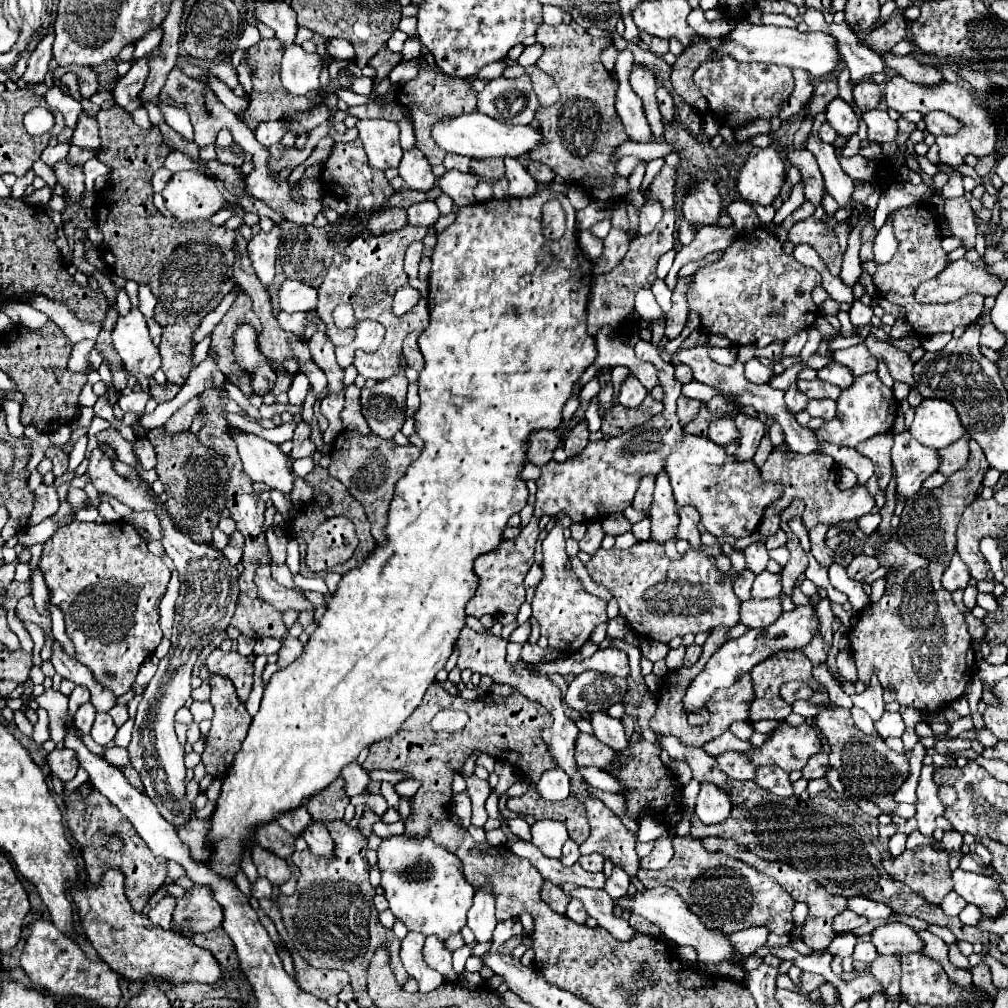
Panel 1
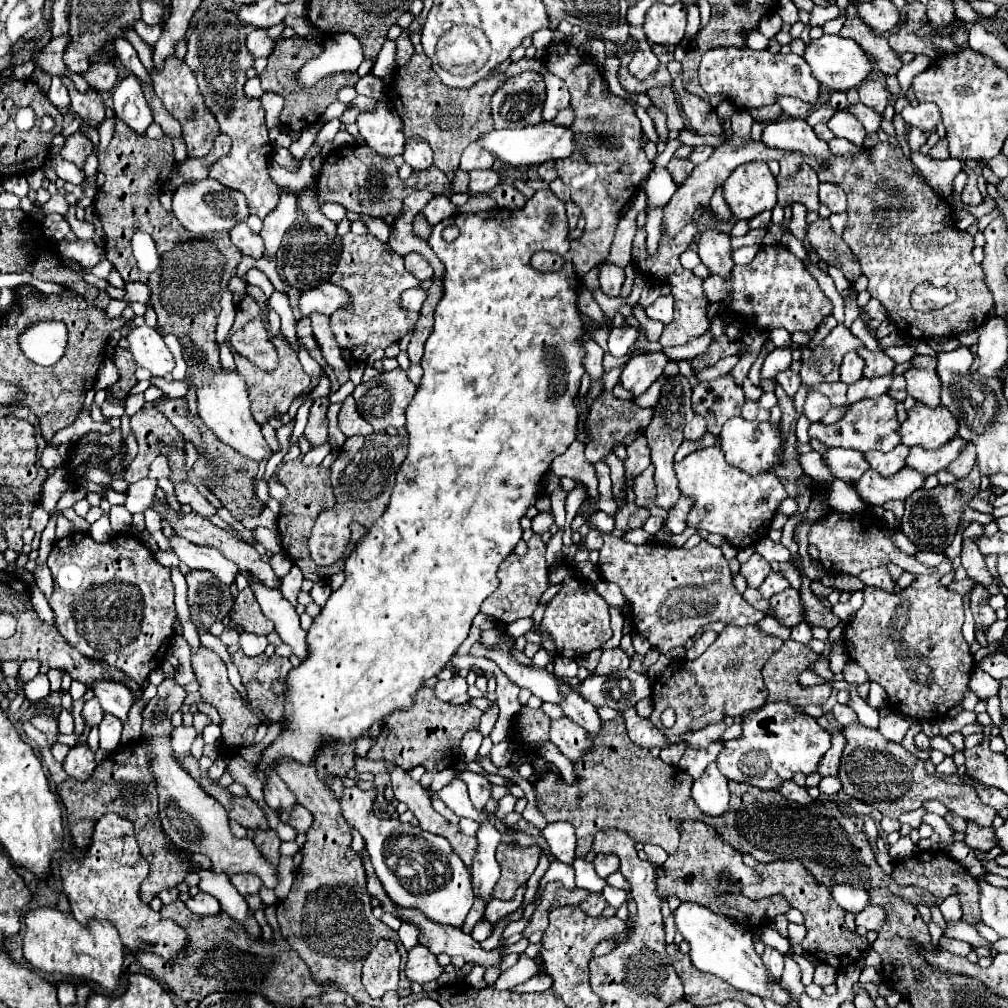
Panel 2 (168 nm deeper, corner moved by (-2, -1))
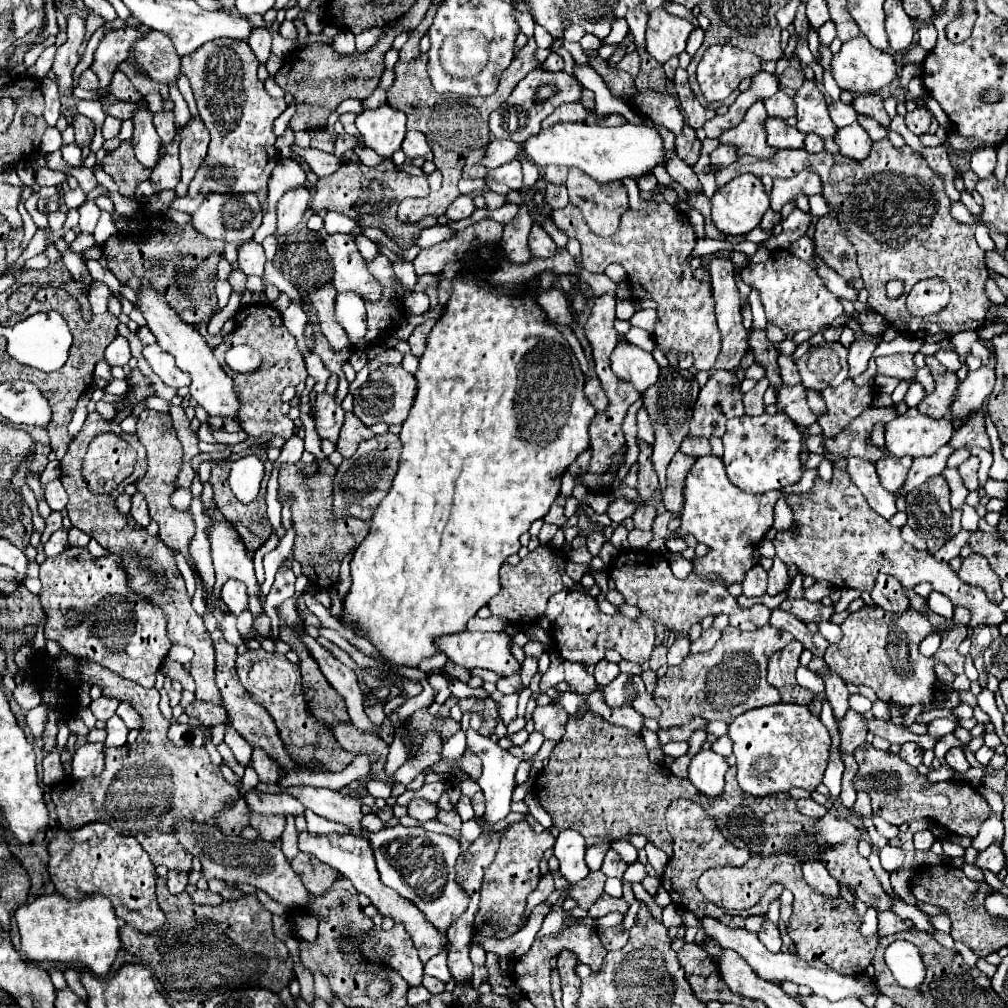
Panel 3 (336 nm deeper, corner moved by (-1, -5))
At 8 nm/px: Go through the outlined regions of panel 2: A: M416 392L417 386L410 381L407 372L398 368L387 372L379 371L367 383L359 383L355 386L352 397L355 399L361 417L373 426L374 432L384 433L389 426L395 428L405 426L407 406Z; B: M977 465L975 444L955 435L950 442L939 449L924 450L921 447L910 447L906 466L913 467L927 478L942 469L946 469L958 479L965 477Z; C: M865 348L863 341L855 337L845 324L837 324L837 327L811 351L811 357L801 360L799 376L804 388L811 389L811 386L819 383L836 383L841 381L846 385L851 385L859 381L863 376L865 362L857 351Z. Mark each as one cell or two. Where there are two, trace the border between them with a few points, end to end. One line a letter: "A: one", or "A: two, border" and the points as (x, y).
A: one
B: two, border (968, 442), (958, 455), (946, 468)
C: two, border (856, 351), (848, 351), (840, 362), (840, 380)

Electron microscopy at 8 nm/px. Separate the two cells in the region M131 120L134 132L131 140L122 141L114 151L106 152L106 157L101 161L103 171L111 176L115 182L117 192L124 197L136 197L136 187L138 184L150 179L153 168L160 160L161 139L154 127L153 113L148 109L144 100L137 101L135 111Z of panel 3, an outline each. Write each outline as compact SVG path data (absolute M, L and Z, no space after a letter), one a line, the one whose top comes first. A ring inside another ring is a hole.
M144 100L137 101L131 120L134 126L131 140L136 159L143 167L153 169L160 160L161 139L154 127L153 113Z
M132 140L122 141L114 151L106 152L101 161L103 171L115 182L117 192L124 197L136 197L138 184L150 179L153 169L143 167L136 159Z

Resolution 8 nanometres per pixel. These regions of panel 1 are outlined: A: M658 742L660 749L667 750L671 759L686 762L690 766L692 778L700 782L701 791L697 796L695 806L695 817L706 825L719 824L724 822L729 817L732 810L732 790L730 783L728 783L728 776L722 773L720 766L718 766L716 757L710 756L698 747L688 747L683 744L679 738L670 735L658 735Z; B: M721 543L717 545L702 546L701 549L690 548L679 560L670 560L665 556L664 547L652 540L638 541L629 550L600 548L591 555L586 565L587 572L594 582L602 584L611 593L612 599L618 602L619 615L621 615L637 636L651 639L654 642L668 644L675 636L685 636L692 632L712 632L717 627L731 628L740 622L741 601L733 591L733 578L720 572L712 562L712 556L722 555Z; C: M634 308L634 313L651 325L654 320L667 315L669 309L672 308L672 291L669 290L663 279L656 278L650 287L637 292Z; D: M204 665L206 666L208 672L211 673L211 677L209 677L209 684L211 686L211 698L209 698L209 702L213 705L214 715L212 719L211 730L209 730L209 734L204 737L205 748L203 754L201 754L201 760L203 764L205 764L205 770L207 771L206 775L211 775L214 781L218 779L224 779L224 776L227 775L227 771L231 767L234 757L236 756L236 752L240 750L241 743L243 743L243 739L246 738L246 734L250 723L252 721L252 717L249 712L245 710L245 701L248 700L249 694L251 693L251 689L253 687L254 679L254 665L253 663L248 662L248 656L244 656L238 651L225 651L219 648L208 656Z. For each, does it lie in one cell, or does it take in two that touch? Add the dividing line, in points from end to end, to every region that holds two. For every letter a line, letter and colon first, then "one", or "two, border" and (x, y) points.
A: two, border (701, 783), (709, 781), (717, 785), (730, 798)
B: one
C: two, border (650, 287), (655, 300), (664, 314)
D: two, border (211, 674), (216, 673), (226, 677), (234, 686), (236, 695), (243, 703)

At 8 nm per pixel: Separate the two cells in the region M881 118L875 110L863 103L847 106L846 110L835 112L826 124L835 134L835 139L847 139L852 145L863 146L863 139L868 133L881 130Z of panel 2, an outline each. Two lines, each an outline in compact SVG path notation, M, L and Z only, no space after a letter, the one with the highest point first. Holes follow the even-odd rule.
M859 102L856 105L847 106L846 110L863 124L866 133L876 133L881 130L881 118L883 117L875 110L871 110L871 107Z
M837 110L826 124L832 134L835 134L835 139L847 139L852 145L859 145L859 147L863 146L863 139L868 134L865 132L863 124L856 117L851 116L847 110Z

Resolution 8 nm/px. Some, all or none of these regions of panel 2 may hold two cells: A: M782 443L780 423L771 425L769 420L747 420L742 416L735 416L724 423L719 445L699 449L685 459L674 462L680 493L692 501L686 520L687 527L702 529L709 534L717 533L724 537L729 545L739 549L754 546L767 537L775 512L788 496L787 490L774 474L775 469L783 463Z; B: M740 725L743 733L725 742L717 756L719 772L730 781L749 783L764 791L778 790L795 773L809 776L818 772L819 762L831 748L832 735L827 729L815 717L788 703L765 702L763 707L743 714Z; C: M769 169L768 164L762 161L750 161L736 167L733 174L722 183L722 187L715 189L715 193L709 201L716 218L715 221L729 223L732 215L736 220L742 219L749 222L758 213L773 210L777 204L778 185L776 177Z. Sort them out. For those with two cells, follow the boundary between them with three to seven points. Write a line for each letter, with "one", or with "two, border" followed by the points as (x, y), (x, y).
A: two, border (719, 444), (724, 458), (747, 474), (755, 476), (773, 472)
B: one
C: two, border (722, 187), (722, 196), (731, 214)

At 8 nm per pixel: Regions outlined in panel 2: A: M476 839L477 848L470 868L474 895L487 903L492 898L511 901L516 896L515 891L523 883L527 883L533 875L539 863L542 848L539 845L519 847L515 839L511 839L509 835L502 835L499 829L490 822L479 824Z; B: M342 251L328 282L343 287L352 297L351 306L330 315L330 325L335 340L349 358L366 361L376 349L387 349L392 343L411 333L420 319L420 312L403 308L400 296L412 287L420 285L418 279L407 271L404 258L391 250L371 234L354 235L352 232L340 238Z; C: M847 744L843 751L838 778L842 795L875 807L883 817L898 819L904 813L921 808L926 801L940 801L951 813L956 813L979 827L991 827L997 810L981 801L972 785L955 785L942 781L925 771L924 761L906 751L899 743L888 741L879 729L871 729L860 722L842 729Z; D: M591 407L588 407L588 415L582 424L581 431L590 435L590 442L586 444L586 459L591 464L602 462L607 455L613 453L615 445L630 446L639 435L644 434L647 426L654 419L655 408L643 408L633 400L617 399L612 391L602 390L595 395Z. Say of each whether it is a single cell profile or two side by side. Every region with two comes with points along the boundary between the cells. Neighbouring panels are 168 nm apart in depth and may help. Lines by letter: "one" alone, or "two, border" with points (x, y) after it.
A: two, border (502, 835), (495, 850), (495, 857), (500, 871), (498, 879), (492, 887), (492, 897)
B: one
C: one
D: one

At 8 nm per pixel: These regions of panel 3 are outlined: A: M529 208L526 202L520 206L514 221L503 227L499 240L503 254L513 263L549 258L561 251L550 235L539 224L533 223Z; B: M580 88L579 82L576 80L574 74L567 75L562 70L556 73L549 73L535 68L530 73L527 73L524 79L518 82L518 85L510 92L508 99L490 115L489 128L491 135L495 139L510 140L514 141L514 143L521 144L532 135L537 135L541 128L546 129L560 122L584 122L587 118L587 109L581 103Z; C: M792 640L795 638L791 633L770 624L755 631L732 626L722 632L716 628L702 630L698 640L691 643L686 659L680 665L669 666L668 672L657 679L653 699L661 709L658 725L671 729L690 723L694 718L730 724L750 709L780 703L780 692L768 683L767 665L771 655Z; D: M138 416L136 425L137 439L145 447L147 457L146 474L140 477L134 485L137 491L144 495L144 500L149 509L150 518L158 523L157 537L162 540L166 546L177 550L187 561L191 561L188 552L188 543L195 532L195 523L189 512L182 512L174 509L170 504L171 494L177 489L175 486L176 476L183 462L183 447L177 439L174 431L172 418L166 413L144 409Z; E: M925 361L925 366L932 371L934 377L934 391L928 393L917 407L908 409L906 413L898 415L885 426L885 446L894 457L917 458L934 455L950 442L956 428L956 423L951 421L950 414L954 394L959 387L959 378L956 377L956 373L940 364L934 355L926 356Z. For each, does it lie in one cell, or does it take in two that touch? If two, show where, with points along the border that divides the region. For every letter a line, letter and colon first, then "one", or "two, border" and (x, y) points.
A: two, border (533, 223), (527, 236), (527, 246), (531, 258)
B: two, border (580, 100), (560, 104), (540, 124), (541, 127)
C: two, border (721, 632), (720, 637), (707, 651), (689, 653)
D: one
E: two, border (917, 407), (922, 413), (934, 418), (949, 417)

